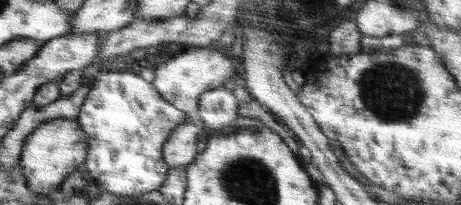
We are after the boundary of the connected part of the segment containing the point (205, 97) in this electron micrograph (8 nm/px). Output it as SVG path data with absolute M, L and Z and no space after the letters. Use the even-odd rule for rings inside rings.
M225 86L215 87L201 93L197 112L209 129L225 129L234 125L239 117L237 103L232 90Z

